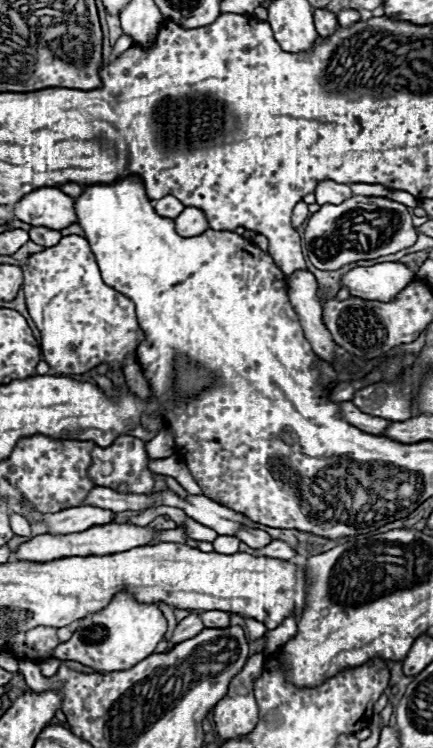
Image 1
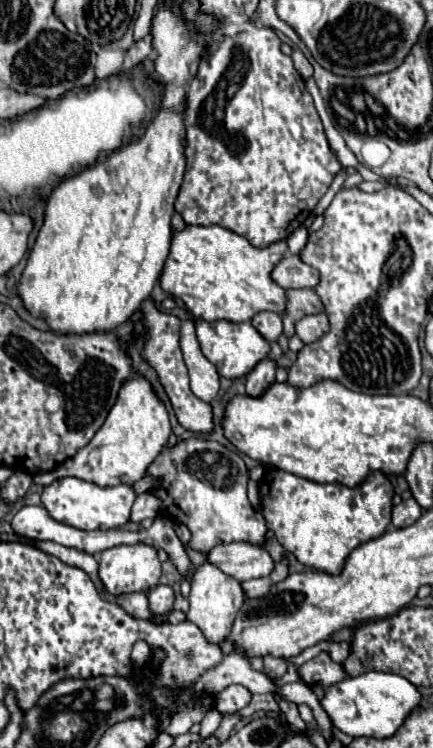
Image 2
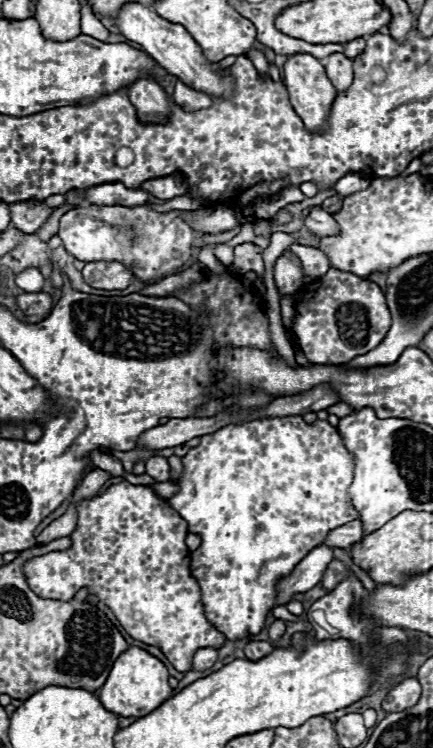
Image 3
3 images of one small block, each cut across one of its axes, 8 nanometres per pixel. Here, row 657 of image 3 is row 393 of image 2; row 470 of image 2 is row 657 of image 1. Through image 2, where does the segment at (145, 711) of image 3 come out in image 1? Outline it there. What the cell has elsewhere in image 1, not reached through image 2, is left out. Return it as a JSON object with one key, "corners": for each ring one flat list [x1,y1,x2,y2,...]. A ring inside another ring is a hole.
{"corners":[[118,592,108,608,102,608,92,616,80,618,80,626,76,628,72,638,58,644,50,658,76,660,84,666,104,672,128,670,154,652,156,644,164,638,164,632,166,618,158,604,140,604,130,592]]}

